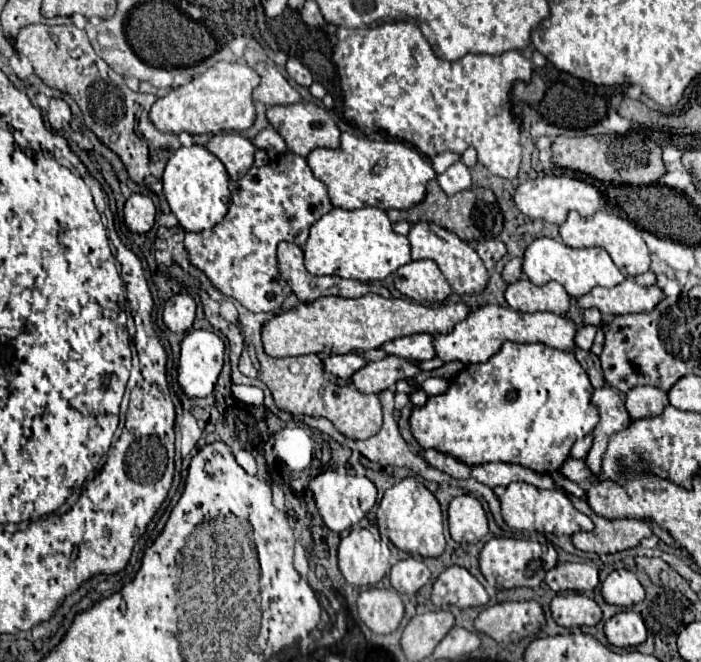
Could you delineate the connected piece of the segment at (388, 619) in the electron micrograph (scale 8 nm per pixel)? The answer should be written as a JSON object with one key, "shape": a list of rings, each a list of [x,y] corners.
{"shape":[[[368,588],[358,596],[358,614],[374,634],[392,634],[404,618],[404,604],[394,590]]]}

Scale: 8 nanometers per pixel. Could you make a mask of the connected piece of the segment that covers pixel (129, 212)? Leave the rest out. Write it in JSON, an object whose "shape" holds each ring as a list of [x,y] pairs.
{"shape":[[[132,194],[124,206],[124,220],[132,232],[148,232],[154,226],[156,206],[144,194]]]}

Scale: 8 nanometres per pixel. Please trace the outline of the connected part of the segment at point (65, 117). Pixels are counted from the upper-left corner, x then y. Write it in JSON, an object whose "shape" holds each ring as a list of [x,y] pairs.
{"shape":[[[52,98],[50,108],[48,108],[48,122],[54,130],[62,130],[70,122],[70,106],[62,98]]]}

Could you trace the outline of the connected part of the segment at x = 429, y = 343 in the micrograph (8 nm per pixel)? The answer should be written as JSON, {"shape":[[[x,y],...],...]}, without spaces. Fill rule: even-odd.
{"shape":[[[414,334],[414,336],[404,336],[398,340],[392,340],[386,344],[386,354],[394,354],[406,360],[422,362],[422,360],[432,360],[436,356],[434,352],[434,336],[430,334]]]}

